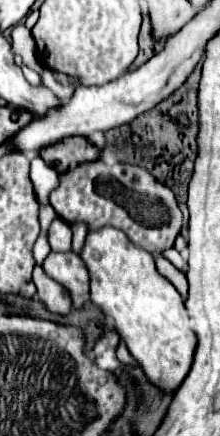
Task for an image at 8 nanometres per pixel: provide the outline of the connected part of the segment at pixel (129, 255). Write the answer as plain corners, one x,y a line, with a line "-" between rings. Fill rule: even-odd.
104,226
88,232
80,258
88,268
92,302
116,322
120,338
142,364
148,380
162,390
176,390
192,366
196,336
190,330
190,318
182,296
156,270
154,256
128,242
122,230

